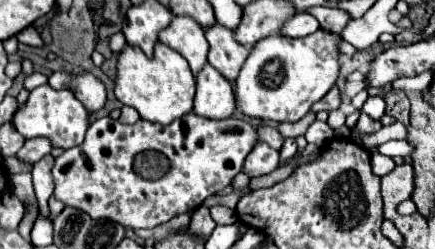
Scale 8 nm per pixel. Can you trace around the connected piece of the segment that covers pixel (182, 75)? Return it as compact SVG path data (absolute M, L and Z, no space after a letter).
M163 42L155 44L153 58L147 58L141 48L125 44L117 58L117 78L115 78L115 96L125 106L135 108L143 120L155 124L171 124L179 116L193 110L195 96L195 76L187 64L187 60L165 46Z

